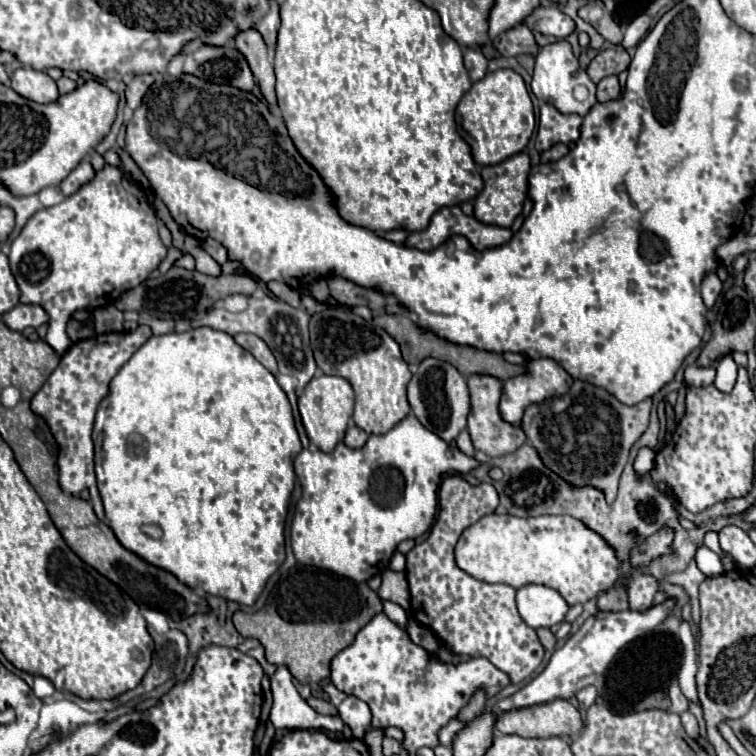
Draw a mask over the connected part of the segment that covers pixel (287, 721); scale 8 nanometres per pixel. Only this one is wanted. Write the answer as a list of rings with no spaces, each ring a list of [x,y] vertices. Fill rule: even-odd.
[[[280,666],[272,678],[272,694],[274,704],[270,710],[270,722],[274,728],[340,732],[344,726],[338,716],[324,716],[310,708],[308,702],[298,694],[296,686],[292,684],[292,676],[284,666]]]

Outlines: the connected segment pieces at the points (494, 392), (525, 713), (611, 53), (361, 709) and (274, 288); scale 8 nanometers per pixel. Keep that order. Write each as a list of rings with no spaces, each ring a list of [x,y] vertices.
[[[470,376],[468,388],[470,388],[470,398],[472,398],[472,408],[468,416],[468,432],[478,450],[482,450],[490,458],[500,458],[508,452],[514,452],[520,444],[526,442],[526,434],[522,432],[522,428],[508,424],[498,410],[502,388],[504,388],[502,380],[496,380],[496,376]]]
[[[552,700],[532,708],[516,708],[496,714],[496,732],[522,738],[576,736],[582,730],[580,712],[568,700]]]
[[[612,48],[612,50],[600,50],[598,56],[590,62],[590,68],[586,70],[592,82],[600,82],[602,78],[610,74],[620,74],[628,70],[630,54],[624,48]]]
[[[346,696],[342,700],[342,704],[338,706],[338,716],[344,720],[346,726],[352,728],[356,738],[364,736],[364,732],[370,728],[370,720],[372,720],[368,704],[356,696]]]
[[[268,282],[266,286],[268,286],[268,290],[270,290],[276,298],[280,298],[282,302],[284,302],[284,300],[286,300],[286,302],[300,302],[298,292],[292,290],[292,288],[288,288],[288,286],[284,286],[284,282]]]

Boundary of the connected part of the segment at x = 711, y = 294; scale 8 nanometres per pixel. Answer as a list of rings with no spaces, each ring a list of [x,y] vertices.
[[[708,272],[708,274],[704,276],[704,280],[702,280],[702,298],[704,298],[704,304],[706,304],[708,308],[714,306],[720,290],[722,290],[720,278],[718,278],[714,272]]]

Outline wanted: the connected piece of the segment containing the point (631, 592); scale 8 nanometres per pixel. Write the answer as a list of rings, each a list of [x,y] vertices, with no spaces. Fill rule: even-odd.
[[[634,574],[630,580],[624,582],[628,588],[628,600],[632,610],[644,610],[652,604],[654,594],[658,592],[658,580],[646,574]]]

